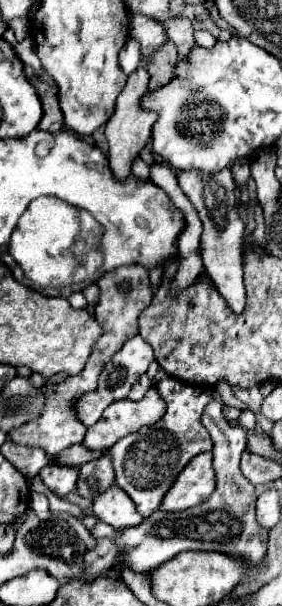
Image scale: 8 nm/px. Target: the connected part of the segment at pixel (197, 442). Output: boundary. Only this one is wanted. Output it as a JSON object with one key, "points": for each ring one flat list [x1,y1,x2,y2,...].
{"points":[[165,377,157,383,159,393,167,401,167,413,151,427,141,427,111,449,111,461,115,467,115,483,133,499,139,513,145,517,159,509,163,495,169,491,181,469,199,453,211,451,213,443,207,429,201,423,203,407,213,399,211,387,195,387,175,377]]}

